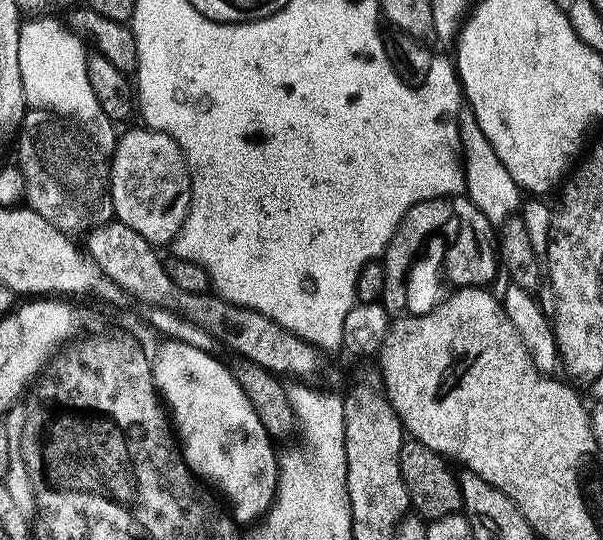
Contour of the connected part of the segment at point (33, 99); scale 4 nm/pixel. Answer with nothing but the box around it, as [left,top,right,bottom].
[19,16,119,152]

